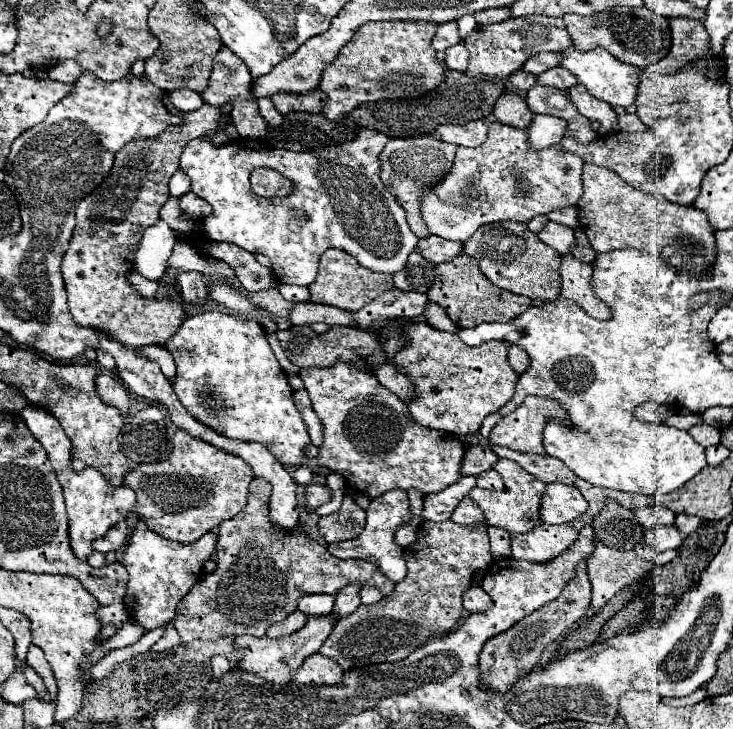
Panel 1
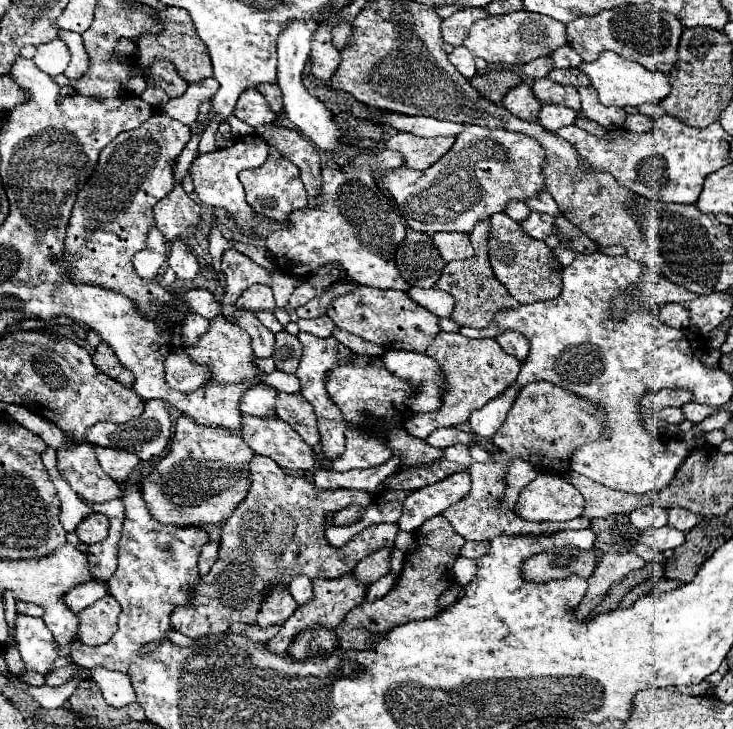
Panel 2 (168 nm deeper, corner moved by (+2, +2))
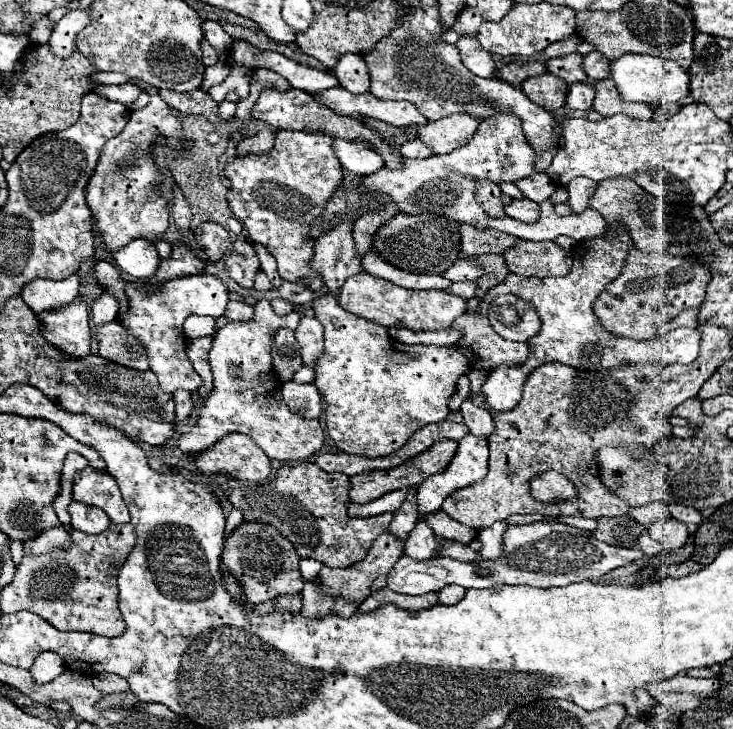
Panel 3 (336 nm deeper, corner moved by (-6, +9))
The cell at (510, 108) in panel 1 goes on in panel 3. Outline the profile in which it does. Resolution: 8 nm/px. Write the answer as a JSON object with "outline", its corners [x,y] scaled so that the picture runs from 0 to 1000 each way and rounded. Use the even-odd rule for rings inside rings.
{"outline":[[[752,100],[722,106],[711,117],[711,125],[727,141],[738,144],[746,152],[760,152],[771,144],[771,122],[774,122],[774,117],[763,106],[754,106]]]}

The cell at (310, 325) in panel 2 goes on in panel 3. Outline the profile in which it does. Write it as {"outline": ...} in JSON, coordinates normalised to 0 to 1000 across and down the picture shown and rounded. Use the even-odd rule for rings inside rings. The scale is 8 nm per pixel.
{"outline":[[[487,284],[484,292],[476,295],[476,300],[462,303],[457,314],[452,314],[449,320],[441,320],[430,328],[427,353],[441,353],[435,374],[441,380],[441,388],[449,394],[446,405],[427,413],[430,435],[443,451],[443,481],[432,495],[430,528],[432,528],[435,539],[443,545],[443,553],[446,553],[443,580],[446,580],[449,597],[457,605],[457,610],[468,621],[514,630],[514,627],[544,619],[555,608],[555,602],[577,583],[610,575],[613,545],[621,536],[621,525],[623,525],[626,514],[637,512],[640,498],[634,495],[634,487],[629,487],[626,479],[621,479],[621,476],[553,473],[547,468],[533,468],[525,449],[509,446],[509,443],[465,424],[465,418],[460,416],[460,405],[462,405],[468,385],[492,372],[492,353],[487,353],[484,333],[479,328],[482,309],[492,295],[495,295],[495,289]]]}

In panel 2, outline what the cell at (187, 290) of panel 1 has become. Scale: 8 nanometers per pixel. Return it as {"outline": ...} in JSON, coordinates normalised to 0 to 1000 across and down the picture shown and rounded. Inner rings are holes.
{"outline":[[[239,326],[233,332],[233,343],[231,343],[231,365],[239,370],[244,384],[263,384],[271,373],[271,362],[269,354],[261,348],[261,343],[252,337],[252,332],[247,326]]]}

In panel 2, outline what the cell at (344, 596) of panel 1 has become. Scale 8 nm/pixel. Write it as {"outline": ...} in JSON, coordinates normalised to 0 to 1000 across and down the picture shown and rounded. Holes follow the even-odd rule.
{"outline":[[[517,752],[514,757],[503,760],[498,768],[492,768],[492,774],[487,774],[482,787],[498,801],[517,796],[520,790],[525,790],[531,785],[531,757],[533,754],[536,752]]]}

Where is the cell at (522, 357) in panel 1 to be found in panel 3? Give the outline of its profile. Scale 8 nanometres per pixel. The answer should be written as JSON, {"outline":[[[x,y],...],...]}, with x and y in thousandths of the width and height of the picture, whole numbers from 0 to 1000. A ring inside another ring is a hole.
{"outline":[[[703,405],[678,407],[667,424],[667,440],[686,465],[711,471],[722,471],[738,446],[730,424]]]}

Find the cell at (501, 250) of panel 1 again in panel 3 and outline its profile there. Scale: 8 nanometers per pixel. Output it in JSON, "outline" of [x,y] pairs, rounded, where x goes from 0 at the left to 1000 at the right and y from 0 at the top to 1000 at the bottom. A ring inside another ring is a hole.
{"outline":[[[708,328],[700,339],[694,339],[686,347],[692,366],[697,374],[708,377],[708,380],[768,380],[771,374],[779,372],[779,350],[774,344],[768,344],[757,331],[716,331]]]}

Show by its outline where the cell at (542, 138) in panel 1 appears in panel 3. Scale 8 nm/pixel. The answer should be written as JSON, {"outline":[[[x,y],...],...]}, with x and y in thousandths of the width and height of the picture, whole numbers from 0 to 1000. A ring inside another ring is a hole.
{"outline":[[[776,117],[774,125],[774,139],[771,139],[771,150],[776,152],[804,152],[809,144],[809,133],[812,133],[812,122],[809,117]]]}

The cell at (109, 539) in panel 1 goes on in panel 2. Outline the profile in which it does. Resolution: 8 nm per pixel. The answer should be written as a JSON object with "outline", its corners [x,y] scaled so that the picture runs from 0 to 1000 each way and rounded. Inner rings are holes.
{"outline":[[[130,705],[127,708],[119,708],[116,713],[111,713],[111,719],[105,719],[105,735],[111,743],[116,746],[132,746],[132,743],[141,743],[146,738],[146,727],[149,727],[149,713],[138,705]]]}

